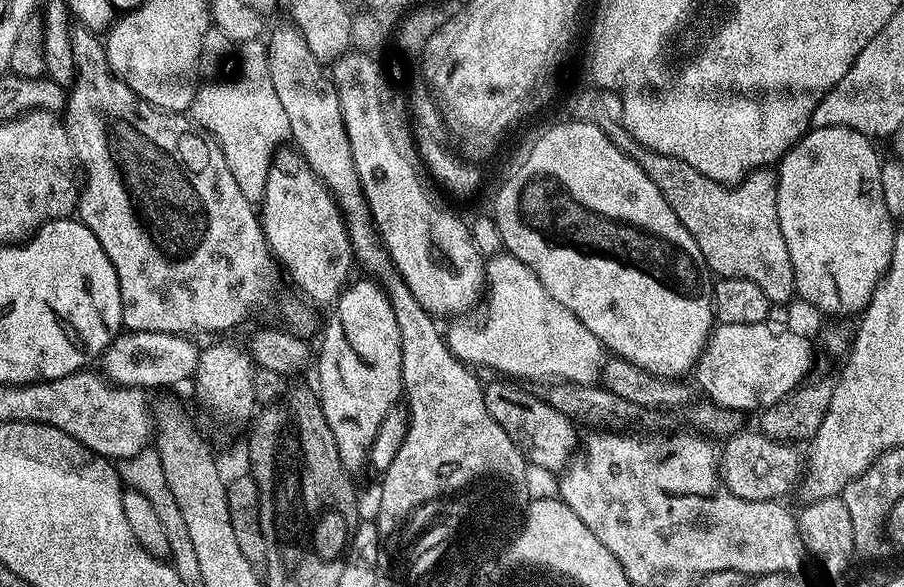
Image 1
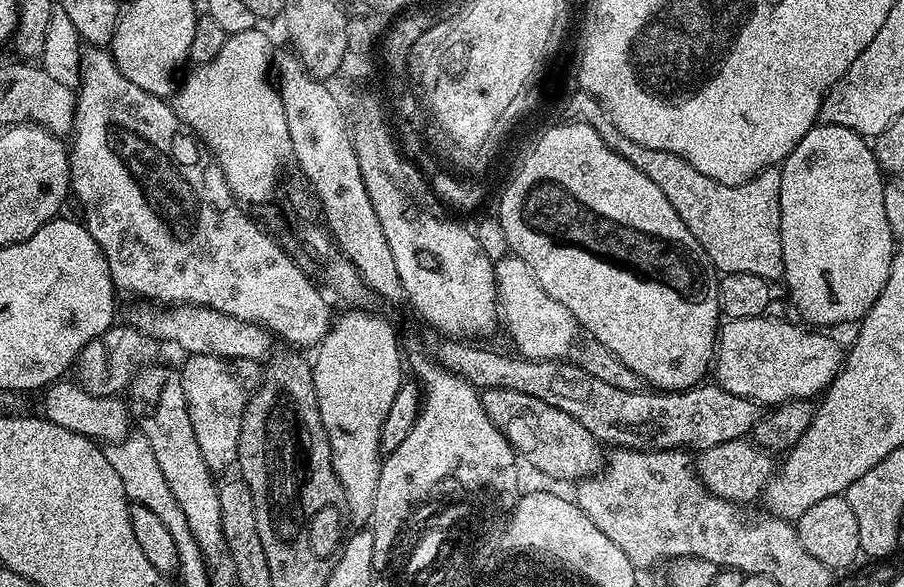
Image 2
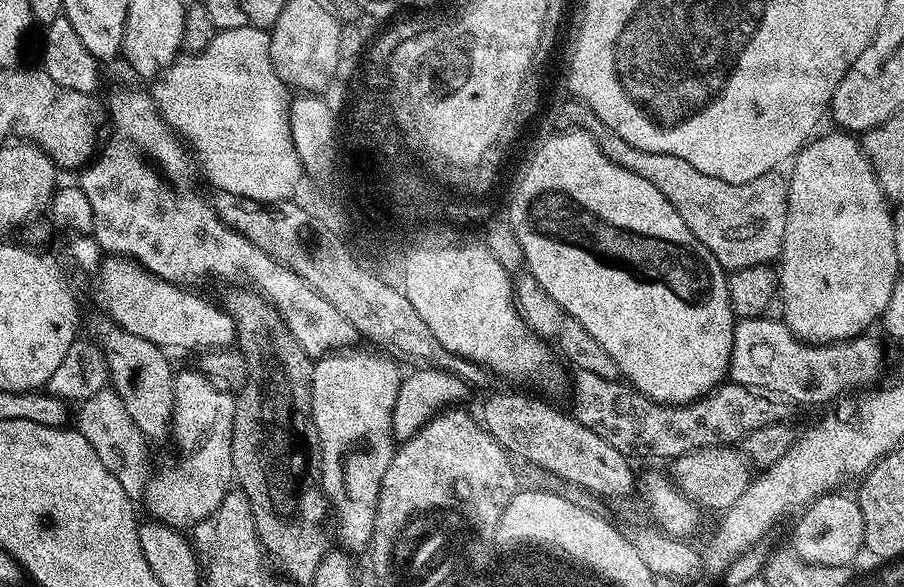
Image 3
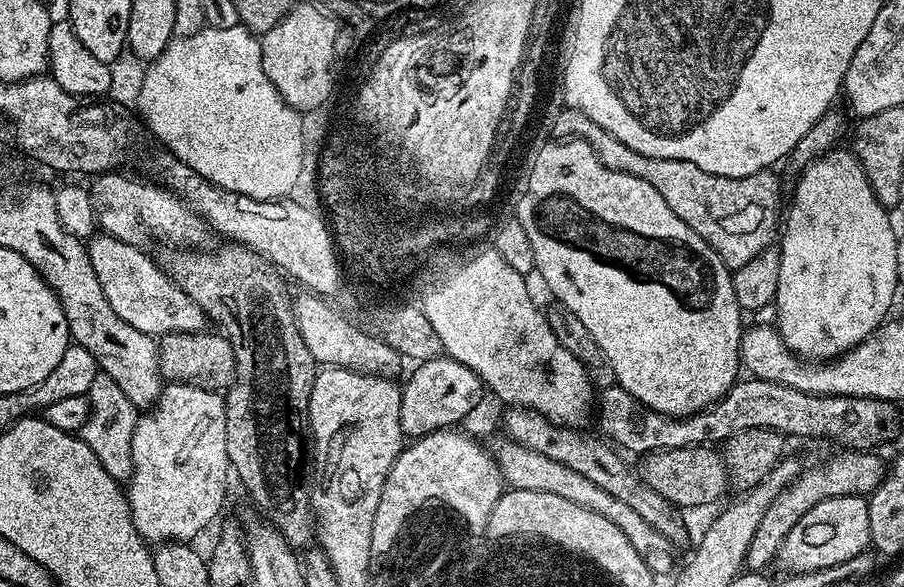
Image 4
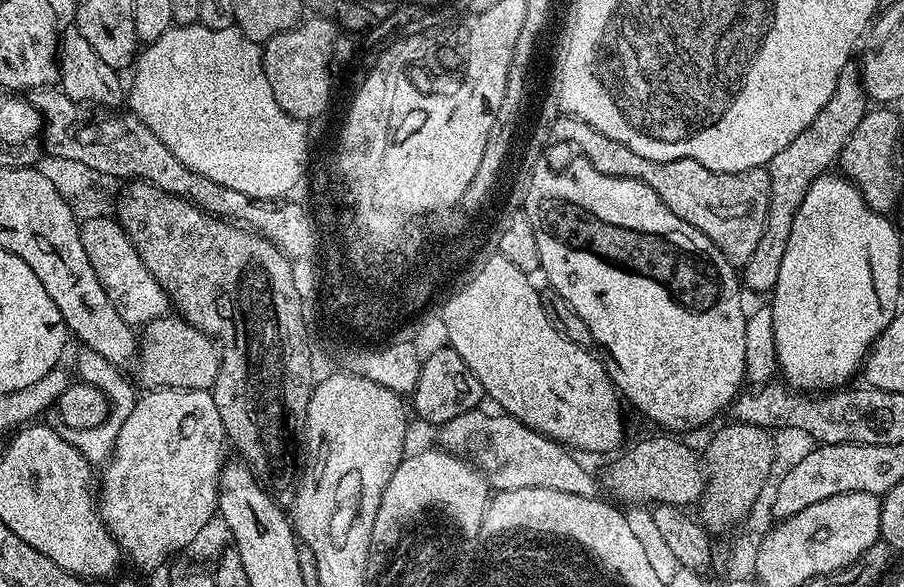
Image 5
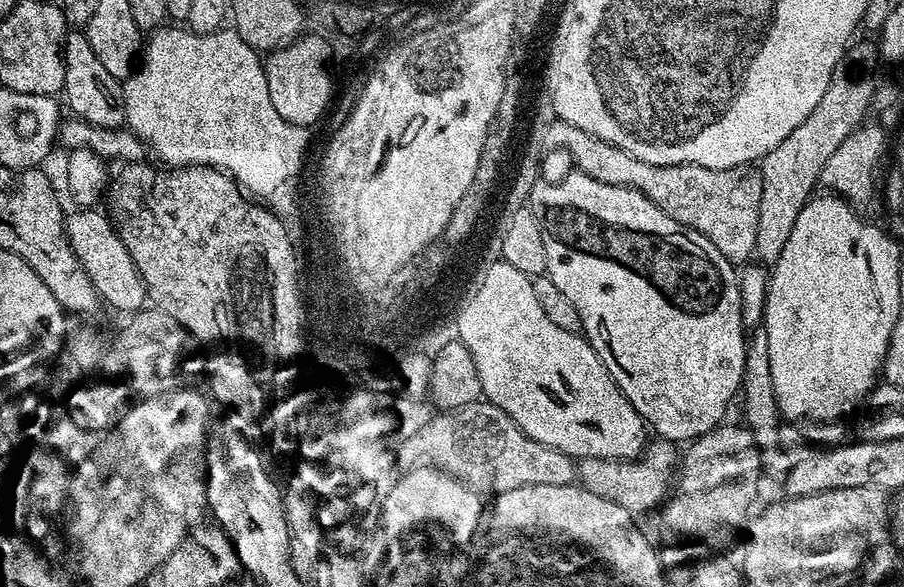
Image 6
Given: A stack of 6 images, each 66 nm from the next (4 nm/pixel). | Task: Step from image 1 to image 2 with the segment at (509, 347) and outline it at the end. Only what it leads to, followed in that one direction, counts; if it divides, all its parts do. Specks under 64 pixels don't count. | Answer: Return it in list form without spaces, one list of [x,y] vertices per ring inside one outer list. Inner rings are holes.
[[[511,254],[495,261],[496,270],[496,307],[498,320],[508,331],[515,351],[526,360],[560,360],[577,343],[578,325],[570,310],[562,302],[554,302],[546,290],[534,278],[530,266],[522,262],[520,256]]]

